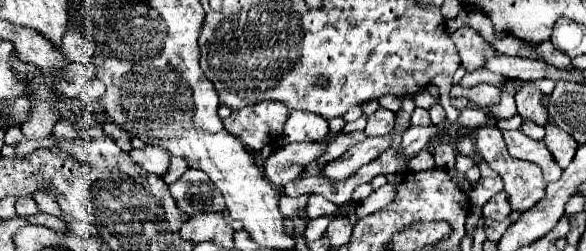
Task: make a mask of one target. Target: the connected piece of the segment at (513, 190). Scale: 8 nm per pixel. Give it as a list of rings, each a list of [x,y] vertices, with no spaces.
[[[485,124],[481,128],[475,130],[475,148],[477,152],[481,152],[479,156],[501,176],[501,180],[505,182],[505,192],[509,196],[509,204],[513,210],[517,212],[527,212],[529,208],[533,208],[539,200],[543,200],[545,196],[545,180],[543,180],[543,172],[537,164],[531,164],[527,160],[515,160],[509,156],[501,130],[495,124]]]

